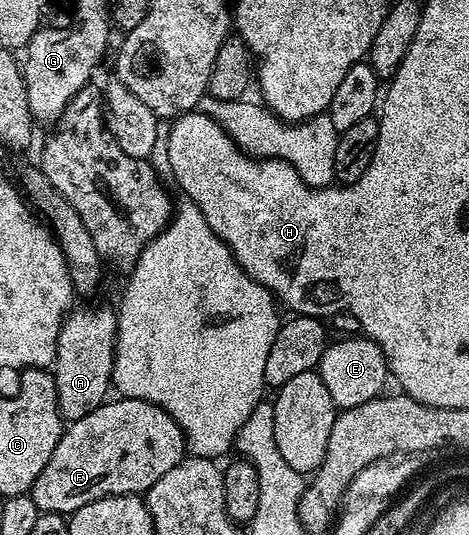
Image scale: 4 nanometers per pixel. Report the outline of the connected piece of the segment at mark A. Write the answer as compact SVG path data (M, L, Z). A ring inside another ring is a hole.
M78 308L67 315L58 335L52 375L63 421L78 420L106 403L114 379L114 338L118 335L118 314L110 308Z

